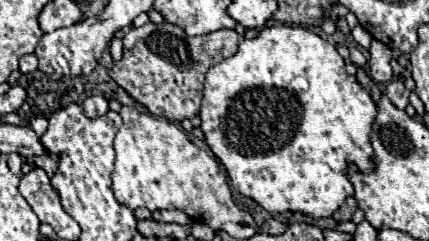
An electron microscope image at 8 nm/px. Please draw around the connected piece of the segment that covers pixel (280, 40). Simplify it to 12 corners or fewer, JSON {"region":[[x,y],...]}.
{"region":[[272,25],[206,71],[200,127],[272,215],[332,217],[378,107]]}

